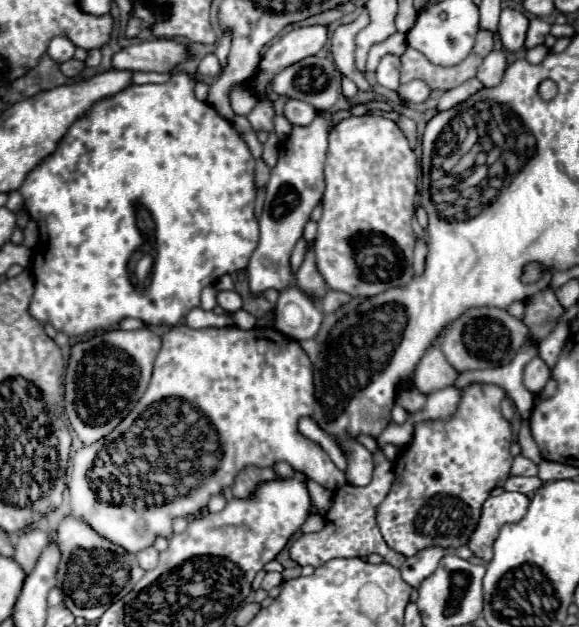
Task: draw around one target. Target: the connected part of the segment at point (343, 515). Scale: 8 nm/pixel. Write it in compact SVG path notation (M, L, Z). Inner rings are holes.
M375 452L373 454L375 458L375 472L373 472L373 480L369 486L363 486L363 488L357 488L357 486L343 486L341 490L335 492L335 504L333 508L327 512L325 520L325 528L321 532L315 532L315 534L303 534L301 538L297 538L293 544L291 544L291 558L295 562L299 562L301 566L323 566L325 562L333 560L333 558L367 558L369 554L379 554L383 556L383 560L395 568L399 568L403 562L405 562L405 556L391 550L381 532L379 532L379 526L377 526L377 508L379 504L383 502L383 498L387 496L389 488L391 488L391 482L393 482L393 464L383 456L383 452Z

